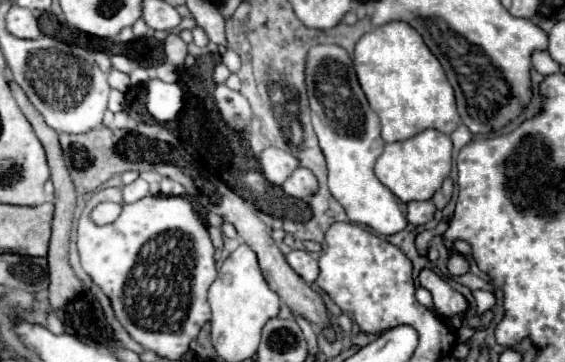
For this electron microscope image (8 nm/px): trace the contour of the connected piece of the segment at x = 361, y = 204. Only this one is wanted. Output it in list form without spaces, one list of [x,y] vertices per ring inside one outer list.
[[[314,45],[306,55],[306,93],[312,111],[312,127],[318,135],[320,149],[328,167],[328,189],[344,207],[352,223],[364,223],[380,235],[402,231],[408,221],[400,205],[404,205],[374,175],[374,163],[384,149],[380,137],[380,119],[370,109],[366,95],[356,79],[352,57],[340,45]]]

